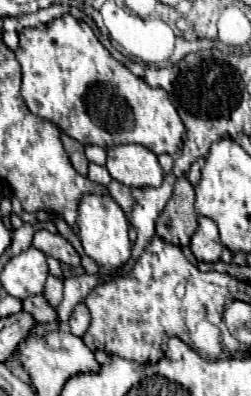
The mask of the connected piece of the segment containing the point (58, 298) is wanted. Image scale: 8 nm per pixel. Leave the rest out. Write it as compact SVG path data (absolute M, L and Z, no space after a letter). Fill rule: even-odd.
M48 276L42 294L44 294L46 302L50 302L50 306L58 308L58 304L62 302L62 280L58 280L54 276Z

